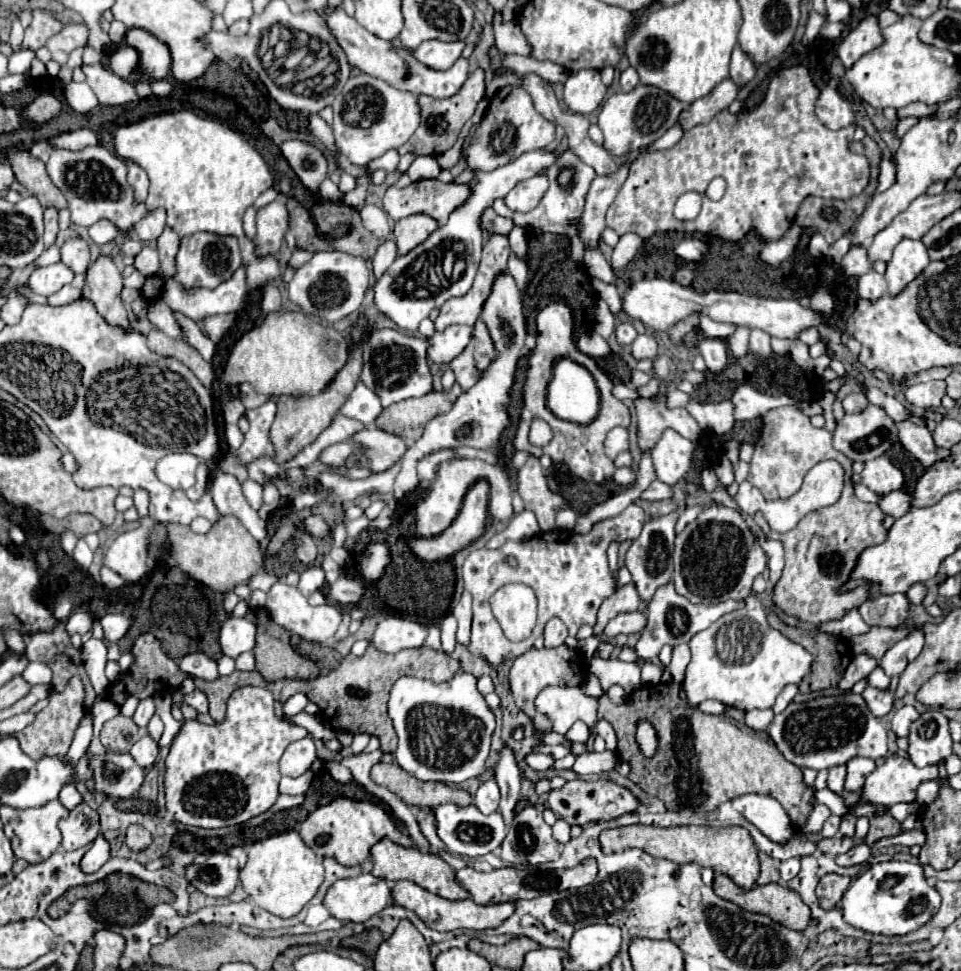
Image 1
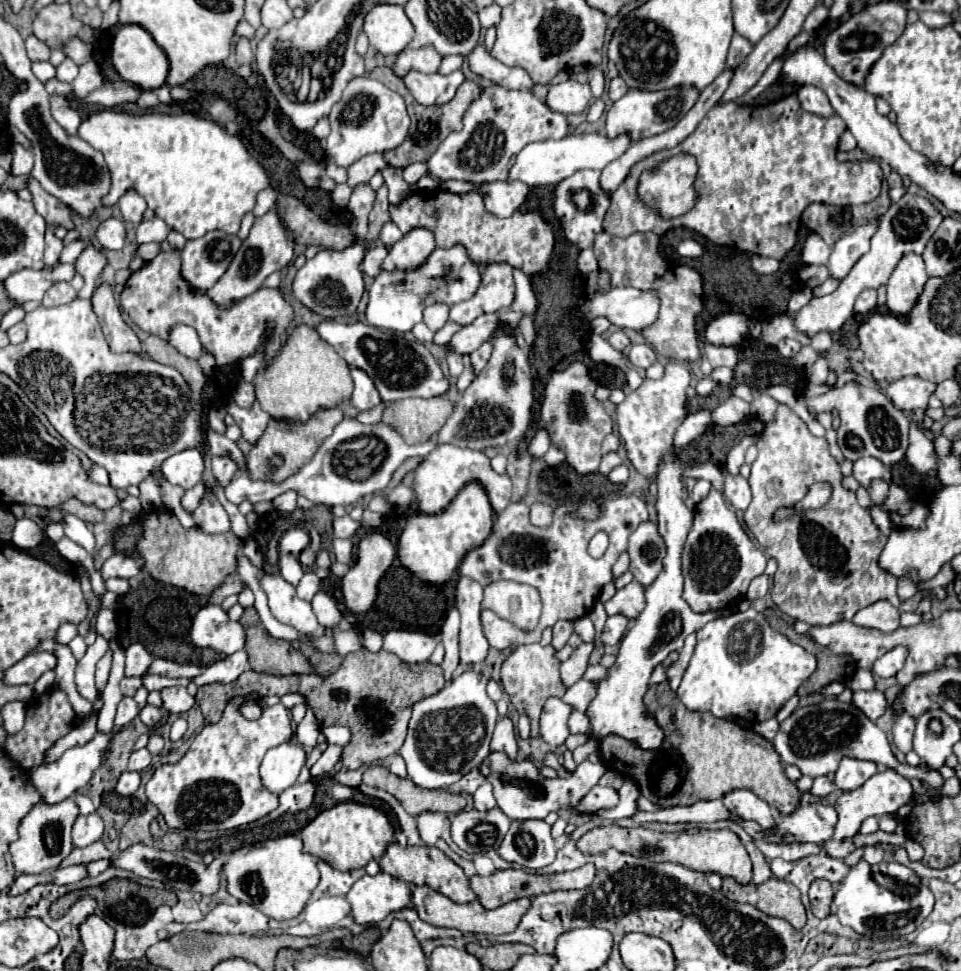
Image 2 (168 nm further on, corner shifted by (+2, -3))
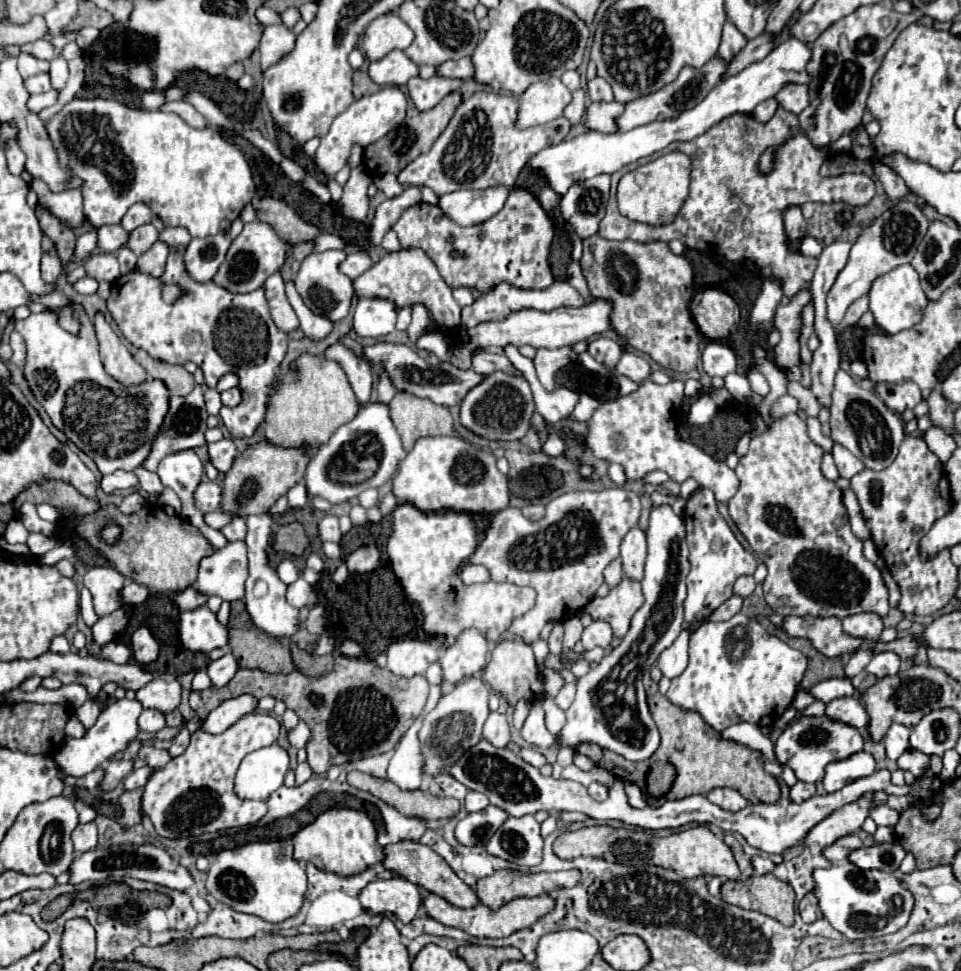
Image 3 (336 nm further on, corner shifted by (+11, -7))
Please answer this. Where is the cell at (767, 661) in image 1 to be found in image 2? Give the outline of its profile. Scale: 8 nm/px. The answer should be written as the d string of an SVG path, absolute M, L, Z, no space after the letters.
M755 608L719 616L697 632L697 646L677 688L689 710L711 712L717 718L743 718L751 724L773 718L815 672L813 654L773 630Z

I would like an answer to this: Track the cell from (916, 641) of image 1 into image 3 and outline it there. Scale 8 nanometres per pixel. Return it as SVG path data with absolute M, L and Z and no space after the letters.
M880 652L876 654L870 664L864 668L866 674L874 674L878 680L890 674L896 674L900 668L900 658L894 652Z

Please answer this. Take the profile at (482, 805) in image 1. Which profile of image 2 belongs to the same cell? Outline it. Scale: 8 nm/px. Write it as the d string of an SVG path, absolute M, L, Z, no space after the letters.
M485 780L485 782L477 788L477 792L473 794L473 802L475 802L475 808L477 808L479 812L487 812L487 810L495 808L493 786L491 786L487 780Z

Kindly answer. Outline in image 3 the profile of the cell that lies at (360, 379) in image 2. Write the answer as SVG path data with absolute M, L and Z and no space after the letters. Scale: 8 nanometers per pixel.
M334 344L326 350L324 354L328 360L334 360L342 366L344 374L348 376L348 382L358 398L360 404L366 404L370 400L372 394L372 384L374 384L374 376L370 370L370 364L366 360L362 360L360 356L356 356L350 348L346 348L344 344Z

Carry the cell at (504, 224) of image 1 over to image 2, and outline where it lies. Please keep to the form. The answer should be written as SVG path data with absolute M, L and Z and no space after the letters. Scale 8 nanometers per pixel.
M417 190L403 204L391 206L389 214L403 234L413 228L427 228L435 234L437 248L461 244L471 262L479 266L505 262L513 268L519 268L529 278L547 272L547 264L555 246L553 226L537 210L517 210L511 218L497 218L485 212L481 196L475 192L453 194L445 190Z

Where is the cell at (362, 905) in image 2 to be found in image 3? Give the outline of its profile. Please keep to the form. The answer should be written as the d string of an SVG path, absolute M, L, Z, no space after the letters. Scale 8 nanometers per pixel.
M394 876L390 880L370 882L366 888L362 888L358 900L362 908L374 916L390 912L408 924L422 904L422 894L416 884Z

